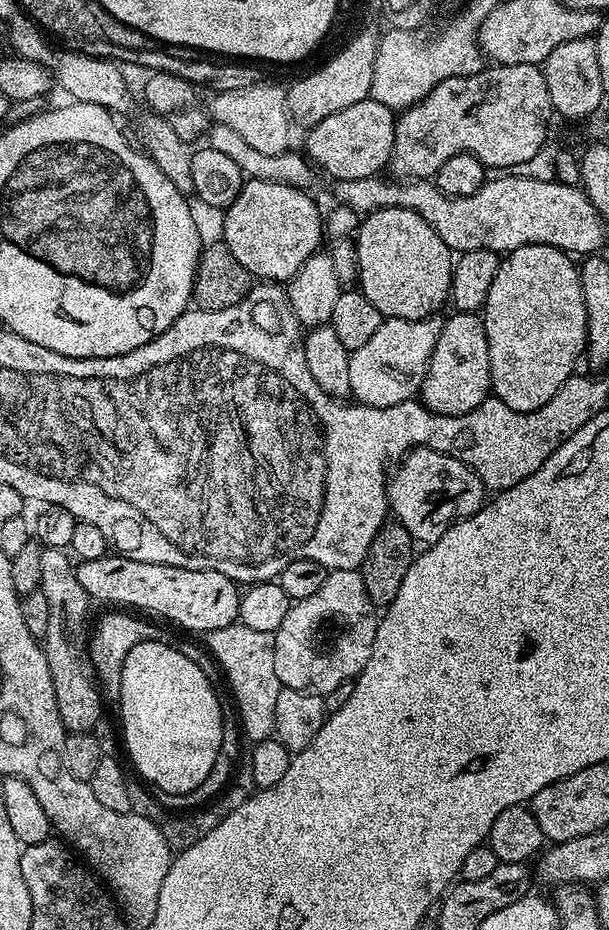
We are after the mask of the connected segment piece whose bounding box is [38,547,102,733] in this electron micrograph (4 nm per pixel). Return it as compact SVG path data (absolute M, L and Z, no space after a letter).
M41 547L40 561L42 578L38 590L46 594L46 600L52 600L52 659L48 665L54 682L58 714L69 733L91 733L92 727L100 720L102 693L99 688L92 692L98 686L95 680L88 684L88 679L94 676L92 661L88 658L90 597L86 590L82 590L82 582L78 582L76 577L73 557L65 549Z

